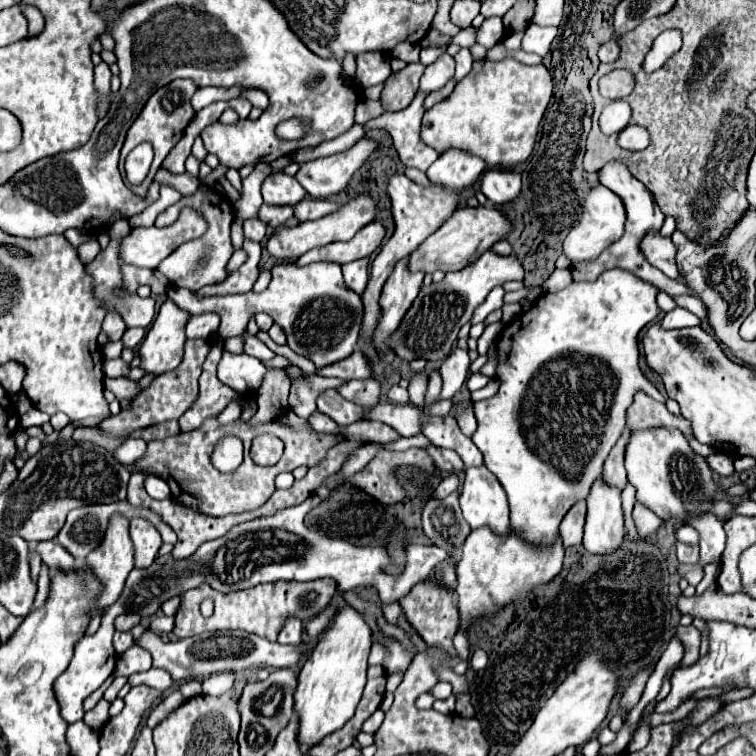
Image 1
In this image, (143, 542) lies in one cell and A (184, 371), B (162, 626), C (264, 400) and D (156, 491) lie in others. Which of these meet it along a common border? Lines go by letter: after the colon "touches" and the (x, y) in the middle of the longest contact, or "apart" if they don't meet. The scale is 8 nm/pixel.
A: apart
B: apart
C: apart
D: apart

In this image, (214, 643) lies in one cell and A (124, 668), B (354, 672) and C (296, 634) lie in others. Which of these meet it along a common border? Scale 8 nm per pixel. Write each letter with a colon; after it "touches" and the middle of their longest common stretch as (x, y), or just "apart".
A: touches (146, 650)
B: touches (308, 653)
C: touches (290, 644)

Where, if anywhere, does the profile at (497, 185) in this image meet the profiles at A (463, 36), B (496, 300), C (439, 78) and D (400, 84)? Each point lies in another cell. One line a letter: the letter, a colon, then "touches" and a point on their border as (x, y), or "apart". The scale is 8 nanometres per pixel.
A: apart
B: apart
C: apart
D: apart

